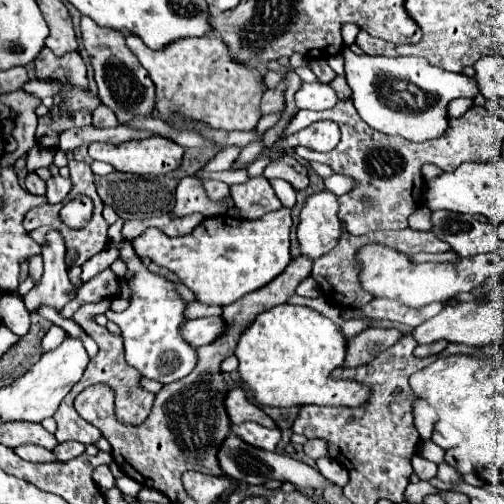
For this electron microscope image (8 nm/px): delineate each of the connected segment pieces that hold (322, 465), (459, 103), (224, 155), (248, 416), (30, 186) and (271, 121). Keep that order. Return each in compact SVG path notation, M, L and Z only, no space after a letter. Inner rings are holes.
M318 458L316 466L330 482L338 482L340 486L345 486L349 482L348 470L334 458Z
M456 98L456 100L452 100L450 106L448 106L448 114L454 116L454 118L458 118L458 116L462 116L470 106L472 106L472 100L470 100L470 98Z
M226 147L220 151L206 166L204 171L225 171L229 170L236 161L241 149L238 147Z
M232 388L228 390L228 396L226 396L226 412L228 412L228 418L234 426L242 424L242 422L258 422L262 426L268 426L268 428L274 428L276 424L272 422L270 416L266 416L256 404L250 404L248 398L244 400L244 390L240 388Z
M30 172L26 176L26 190L30 194L46 194L46 182L36 172Z
M276 112L276 113L273 113L273 114L263 116L259 120L259 122L258 122L258 124L255 128L255 131L259 132L259 133L265 132L267 129L273 127L278 122L281 115L282 115L281 112Z

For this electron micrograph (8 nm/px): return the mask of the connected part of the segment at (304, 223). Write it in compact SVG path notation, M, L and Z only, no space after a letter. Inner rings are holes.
M326 188L310 194L302 206L296 234L300 252L308 258L316 260L330 252L340 236L338 196Z

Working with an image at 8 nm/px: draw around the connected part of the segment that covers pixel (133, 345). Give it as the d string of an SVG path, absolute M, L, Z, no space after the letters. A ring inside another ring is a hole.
M120 240L114 242L120 248L120 258L126 262L128 270L134 272L134 278L128 280L130 288L132 288L132 298L130 298L130 308L126 308L124 312L116 314L116 316L108 316L110 320L114 320L124 336L124 346L126 346L126 362L134 368L140 370L140 374L144 378L150 380L158 380L158 382L172 382L172 380L180 380L186 374L192 372L194 364L196 364L196 350L186 344L180 336L178 336L178 326L186 320L184 318L184 306L186 302L178 296L174 284L165 277L150 274L142 262L140 256L136 254L134 246L130 240ZM174 354L174 358L178 360L178 366L172 372L162 372L164 368L164 356Z

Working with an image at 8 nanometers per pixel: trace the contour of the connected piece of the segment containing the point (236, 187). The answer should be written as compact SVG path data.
M264 176L248 178L244 184L232 184L230 192L236 202L236 208L244 212L242 218L248 220L256 220L282 206L274 194L272 184Z

